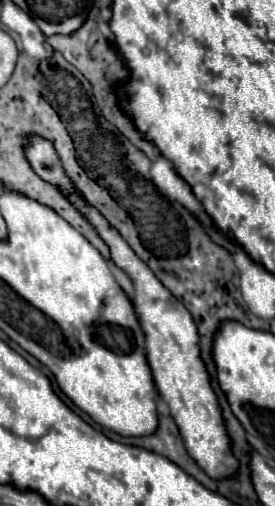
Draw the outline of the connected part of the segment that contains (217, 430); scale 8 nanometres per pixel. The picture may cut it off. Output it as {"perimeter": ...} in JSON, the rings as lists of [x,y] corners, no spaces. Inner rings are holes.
{"perimeter":[[[37,133],[25,135],[25,157],[31,163],[33,171],[47,183],[59,189],[59,193],[71,201],[71,205],[93,225],[97,235],[107,243],[111,251],[111,261],[115,267],[119,267],[133,283],[133,295],[129,295],[133,309],[137,313],[137,319],[141,323],[141,329],[145,333],[145,357],[153,371],[153,379],[157,385],[157,391],[161,399],[169,405],[171,417],[175,419],[181,437],[185,441],[185,447],[189,455],[197,461],[197,465],[215,479],[223,479],[237,469],[237,461],[233,459],[229,451],[229,439],[223,427],[223,417],[217,405],[217,395],[213,393],[209,385],[209,373],[199,359],[199,337],[197,327],[189,315],[189,311],[177,301],[171,291],[155,277],[155,273],[133,253],[133,249],[127,245],[127,241],[113,229],[101,211],[85,201],[85,197],[79,193],[75,181],[65,173],[61,159],[57,157],[57,151],[53,149],[53,143]]]}

